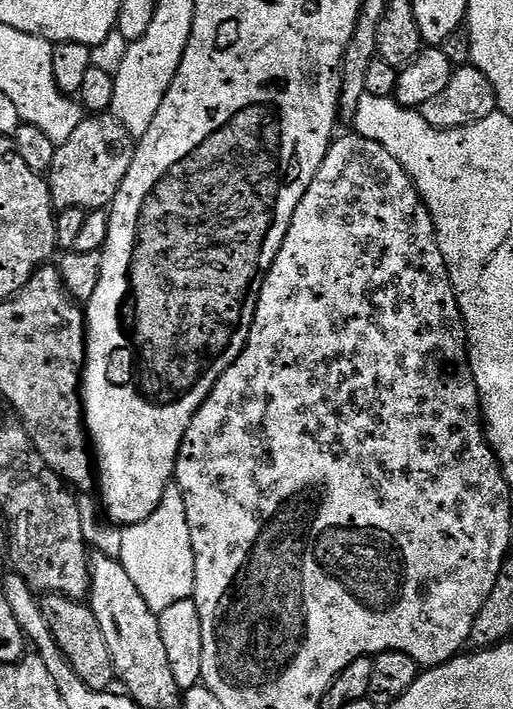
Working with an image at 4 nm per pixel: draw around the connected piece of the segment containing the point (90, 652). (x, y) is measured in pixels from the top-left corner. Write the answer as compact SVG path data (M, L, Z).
M48 594L41 600L44 600L40 604L44 624L53 642L60 647L61 654L68 659L73 674L80 679L77 681L91 692L109 691L116 680L116 671L110 658L110 646L106 646L102 626L98 626L98 618L94 618L92 607L83 600L66 598L62 594Z

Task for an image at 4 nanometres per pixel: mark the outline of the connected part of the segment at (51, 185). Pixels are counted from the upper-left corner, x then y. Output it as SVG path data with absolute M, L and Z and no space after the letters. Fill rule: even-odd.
M111 114L85 115L78 130L74 130L74 134L70 134L70 138L66 138L66 142L57 147L52 164L46 169L46 179L53 205L57 209L107 209L111 205L112 199L118 194L118 190L130 170L130 162L134 162L136 146L137 141L126 130L126 126L122 126L122 122L118 122L116 116Z

